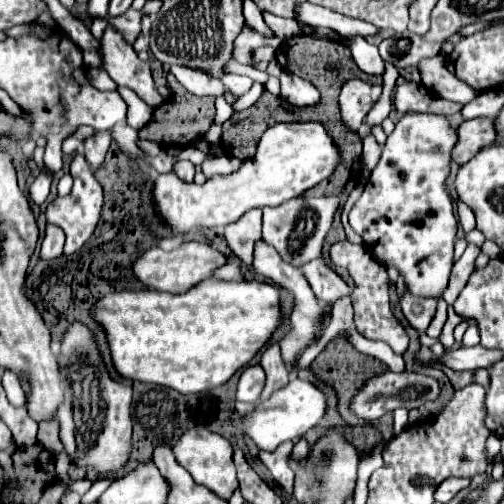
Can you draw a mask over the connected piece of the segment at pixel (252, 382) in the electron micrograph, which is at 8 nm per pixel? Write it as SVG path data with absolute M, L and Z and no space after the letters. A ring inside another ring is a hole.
M250 364L248 368L244 368L244 372L240 376L236 398L240 402L256 404L262 388L264 388L264 370L262 370L260 364Z

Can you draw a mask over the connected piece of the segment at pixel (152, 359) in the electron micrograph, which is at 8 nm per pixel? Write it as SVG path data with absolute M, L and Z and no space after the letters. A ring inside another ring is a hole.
M210 278L186 294L124 290L104 296L94 310L94 318L106 328L114 366L124 378L168 386L180 394L200 394L226 384L240 368L248 366L252 358L270 344L274 332L284 324L280 288L260 280L226 282Z

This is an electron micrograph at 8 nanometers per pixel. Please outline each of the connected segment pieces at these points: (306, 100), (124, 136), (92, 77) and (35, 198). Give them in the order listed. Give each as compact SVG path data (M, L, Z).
M284 72L280 76L282 84L282 98L284 100L296 100L296 104L302 106L316 106L320 102L320 92L316 86L304 78L298 78L290 72Z
M116 124L112 128L114 132L114 140L120 144L120 148L128 154L128 156L144 156L140 152L140 148L136 148L136 140L138 140L138 132L134 128L130 128L128 124Z
M88 68L86 70L88 74L86 74L86 78L88 78L88 82L92 84L92 86L96 86L98 90L116 90L116 84L108 78L108 74L102 70L102 68Z
M36 148L34 160L36 160L36 166L38 166L40 174L38 174L38 178L34 180L34 184L30 186L30 200L32 200L34 204L42 204L42 202L46 200L46 196L48 196L48 192L50 192L52 178L54 178L54 172L50 172L50 170L46 168L44 160L42 160L42 154L44 154L44 150L42 150L42 148Z

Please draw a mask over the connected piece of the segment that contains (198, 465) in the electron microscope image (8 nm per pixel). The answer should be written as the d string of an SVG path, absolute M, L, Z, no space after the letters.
M186 430L174 444L174 456L178 464L182 464L192 474L196 484L210 488L214 494L228 500L236 490L238 480L236 480L236 468L232 462L232 444L224 436L214 434L210 430Z

